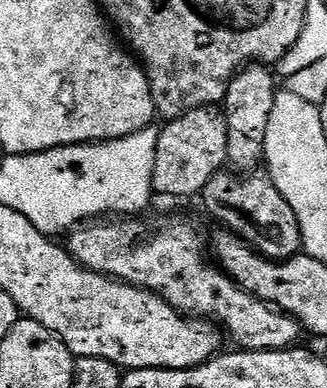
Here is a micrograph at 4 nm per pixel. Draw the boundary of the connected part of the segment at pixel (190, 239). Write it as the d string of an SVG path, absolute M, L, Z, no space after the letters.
M174 216L155 228L141 228L134 218L102 218L97 222L86 222L69 233L68 251L79 264L88 270L100 272L103 276L112 276L125 284L134 284L155 292L159 298L166 300L183 316L201 318L211 321L222 329L227 337L235 340L239 349L248 352L280 352L295 347L304 336L304 329L297 320L286 312L281 312L272 304L265 304L250 292L245 292L235 280L227 276L217 263L208 259L208 244L198 233L198 228L190 220L181 220Z

